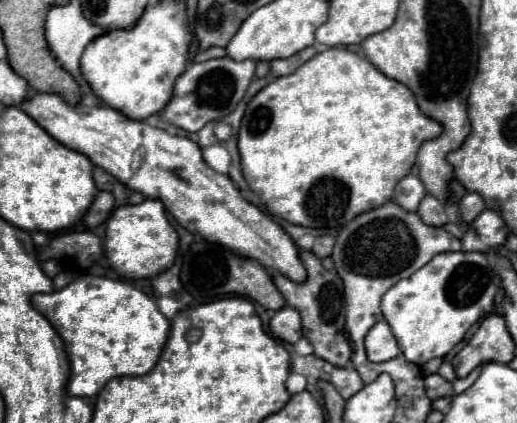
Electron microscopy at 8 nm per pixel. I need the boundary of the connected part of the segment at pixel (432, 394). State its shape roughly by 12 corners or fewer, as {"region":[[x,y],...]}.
{"region":[[438,373],[424,379],[430,399],[452,397],[452,383]]}

